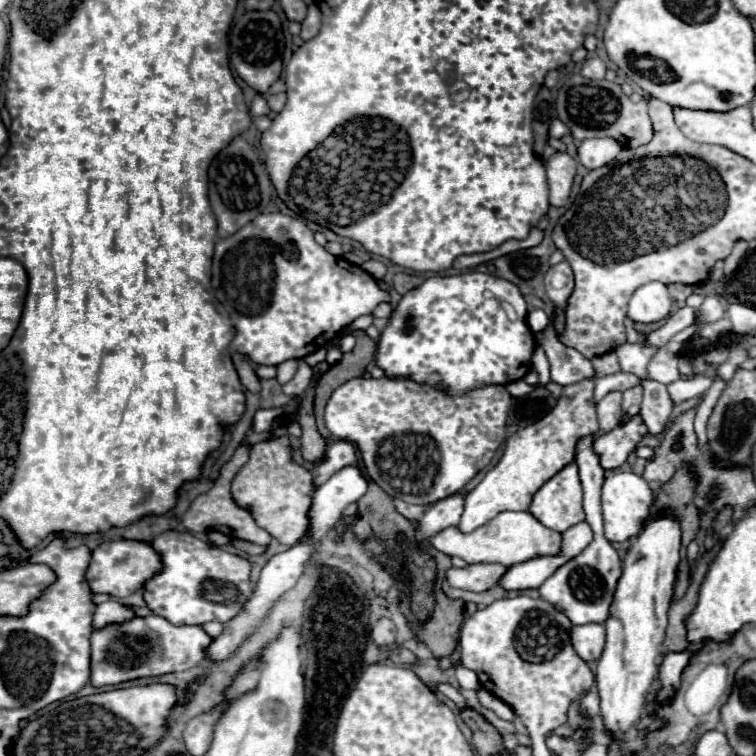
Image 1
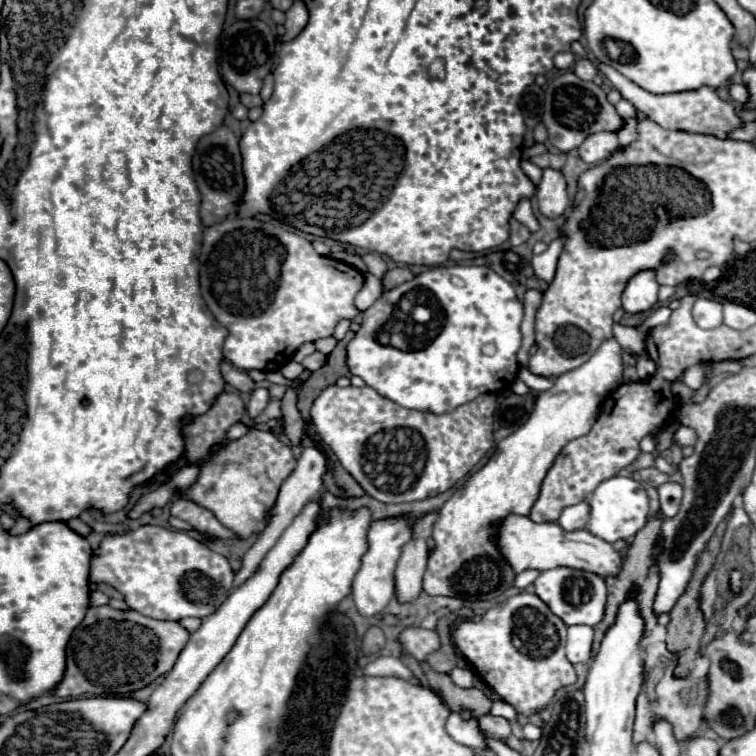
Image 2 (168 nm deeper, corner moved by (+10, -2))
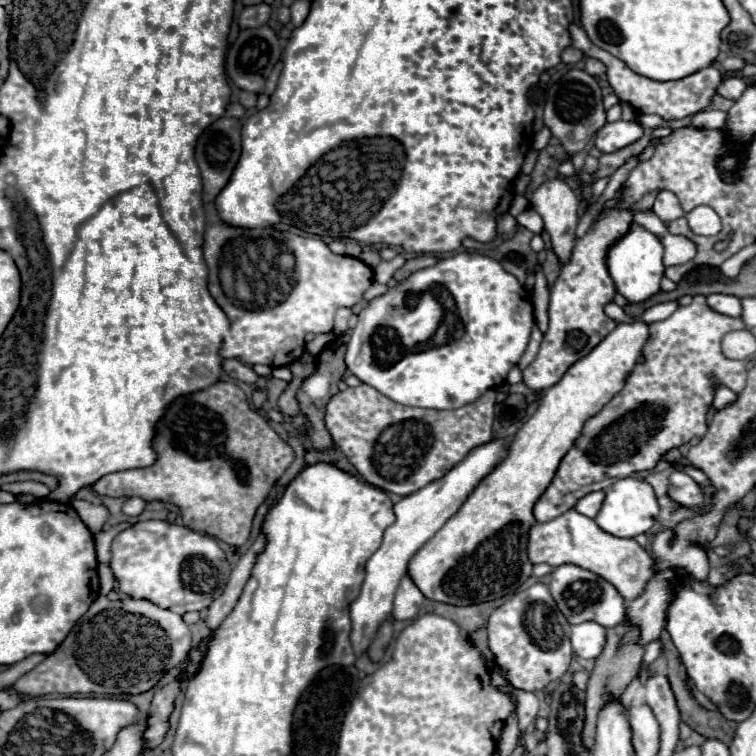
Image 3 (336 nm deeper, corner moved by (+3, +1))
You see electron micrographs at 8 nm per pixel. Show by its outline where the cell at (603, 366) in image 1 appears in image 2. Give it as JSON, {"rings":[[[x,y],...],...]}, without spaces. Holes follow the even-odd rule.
{"rings":[[[611,337],[611,339],[607,339],[605,343],[601,343],[601,347],[593,353],[593,357],[591,357],[589,361],[585,361],[581,367],[577,367],[577,369],[573,369],[573,371],[567,371],[567,373],[559,375],[549,391],[539,393],[539,397],[537,397],[537,401],[535,401],[535,407],[533,407],[533,411],[531,411],[533,415],[531,415],[531,417],[529,417],[515,433],[511,433],[509,437],[505,437],[503,441],[499,441],[497,447],[495,447],[493,457],[487,461],[487,465],[481,467],[481,469],[479,469],[479,471],[477,471],[477,473],[475,473],[461,489],[457,489],[457,491],[451,495],[451,499],[445,501],[445,505],[439,509],[439,517],[437,517],[437,521],[435,521],[435,525],[433,525],[433,531],[431,531],[431,537],[433,537],[433,541],[435,541],[435,547],[429,551],[427,571],[425,571],[425,575],[423,575],[423,591],[425,591],[425,593],[429,593],[429,595],[443,595],[443,597],[459,597],[459,599],[465,599],[465,601],[491,601],[491,599],[501,597],[509,587],[513,587],[515,571],[513,571],[513,567],[509,567],[509,563],[507,563],[505,557],[501,555],[501,551],[499,551],[499,547],[497,547],[497,539],[493,539],[493,537],[497,535],[497,531],[499,531],[499,523],[501,523],[507,515],[513,515],[513,513],[515,513],[515,515],[529,515],[529,511],[531,511],[531,507],[533,507],[533,503],[537,501],[537,495],[539,495],[539,491],[541,491],[541,483],[543,483],[543,479],[545,479],[549,467],[553,465],[555,457],[561,453],[561,449],[563,449],[569,441],[573,441],[573,439],[577,439],[577,437],[589,433],[589,427],[593,427],[593,423],[597,421],[597,415],[599,415],[599,411],[601,411],[605,393],[613,393],[613,391],[623,383],[621,351],[623,351],[621,345]]]}

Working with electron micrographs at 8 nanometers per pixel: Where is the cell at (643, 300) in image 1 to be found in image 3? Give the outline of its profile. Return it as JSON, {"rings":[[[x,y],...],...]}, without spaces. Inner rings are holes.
{"rings":[[[636,222],[632,224],[628,236],[624,240],[618,240],[610,250],[608,250],[608,270],[610,276],[616,284],[616,290],[628,300],[628,302],[646,302],[654,294],[660,292],[660,280],[664,276],[664,264],[662,264],[662,254],[664,248],[660,240],[638,226]]]}

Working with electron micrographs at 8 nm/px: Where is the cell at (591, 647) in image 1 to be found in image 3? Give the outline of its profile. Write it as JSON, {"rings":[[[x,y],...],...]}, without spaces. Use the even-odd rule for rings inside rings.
{"rings":[[[584,622],[572,626],[570,640],[574,654],[578,654],[580,658],[596,658],[604,648],[604,636],[606,628],[596,622]]]}

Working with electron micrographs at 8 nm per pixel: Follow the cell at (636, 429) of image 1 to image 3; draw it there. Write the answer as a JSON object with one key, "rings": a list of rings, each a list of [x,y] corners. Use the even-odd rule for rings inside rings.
{"rings":[[[694,296],[692,304],[680,306],[670,318],[650,324],[650,338],[648,338],[648,344],[644,346],[644,364],[636,364],[624,388],[596,416],[592,416],[592,420],[588,420],[582,436],[562,458],[552,484],[536,502],[534,518],[538,522],[550,522],[560,514],[564,514],[566,510],[570,510],[576,504],[576,500],[580,500],[588,492],[604,490],[614,480],[626,478],[634,472],[652,470],[656,462],[662,458],[662,454],[668,452],[670,448],[680,448],[692,438],[702,438],[708,430],[706,412],[708,412],[708,406],[712,404],[714,380],[728,386],[736,394],[740,394],[744,388],[746,362],[750,358],[730,360],[722,354],[722,338],[728,332],[742,330],[742,328],[744,328],[744,322],[740,318],[720,316],[718,312],[712,312],[706,306],[704,296]]]}

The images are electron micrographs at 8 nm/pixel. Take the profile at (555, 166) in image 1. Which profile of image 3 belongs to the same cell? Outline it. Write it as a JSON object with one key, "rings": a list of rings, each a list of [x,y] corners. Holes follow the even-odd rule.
{"rings":[[[552,178],[538,186],[530,200],[532,208],[542,216],[544,228],[552,238],[552,248],[564,264],[574,248],[574,230],[578,224],[578,198],[562,178]]]}

